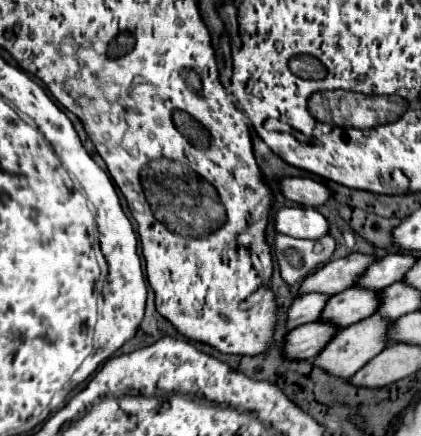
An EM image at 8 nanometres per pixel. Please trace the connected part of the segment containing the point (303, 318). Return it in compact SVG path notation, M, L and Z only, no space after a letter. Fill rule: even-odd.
M306 294L302 298L296 298L288 308L286 328L292 330L300 324L316 322L324 304L326 304L326 300L328 300L328 296L324 296L324 294Z

